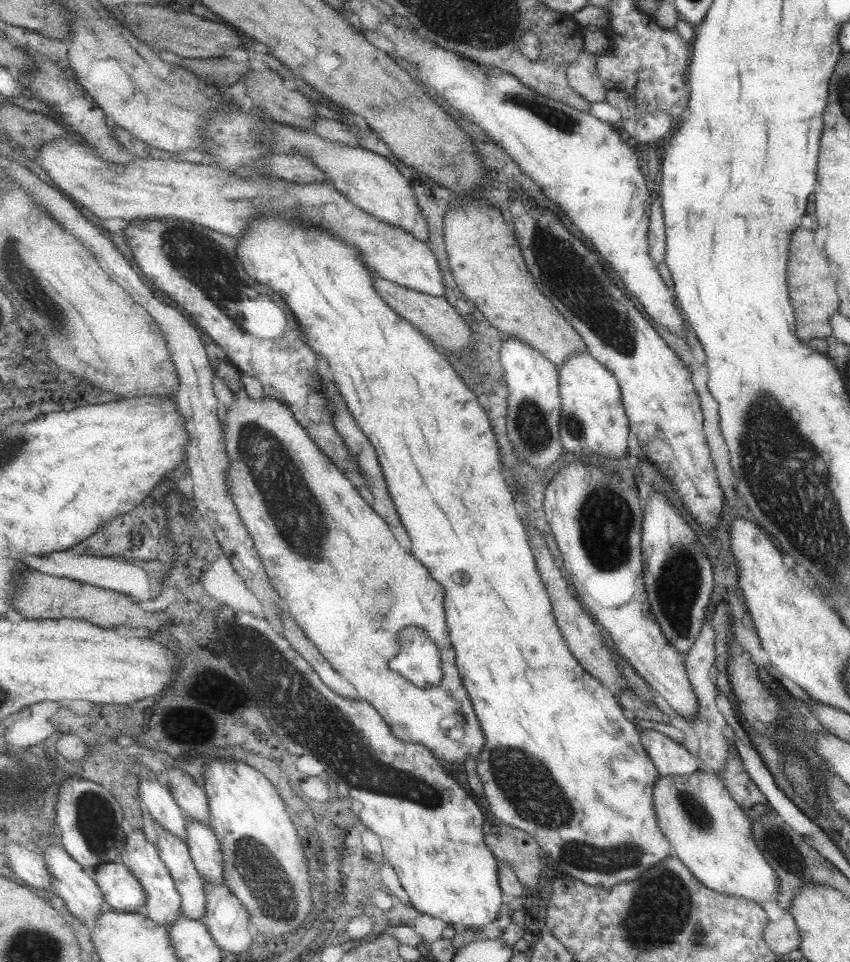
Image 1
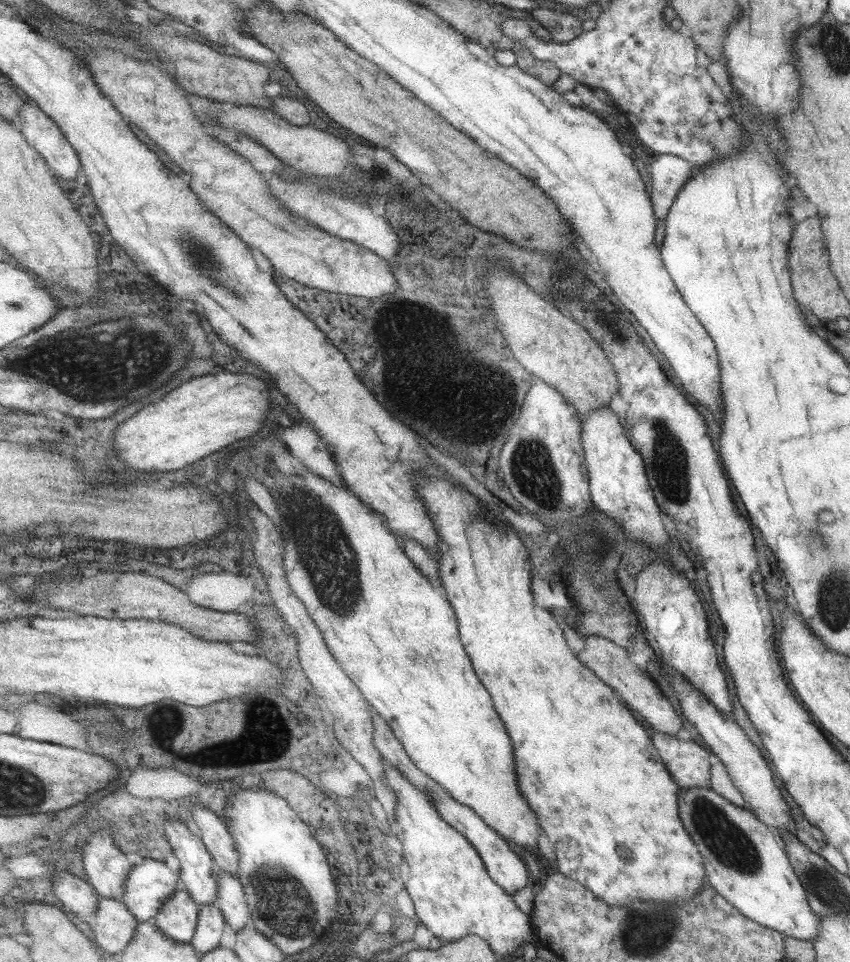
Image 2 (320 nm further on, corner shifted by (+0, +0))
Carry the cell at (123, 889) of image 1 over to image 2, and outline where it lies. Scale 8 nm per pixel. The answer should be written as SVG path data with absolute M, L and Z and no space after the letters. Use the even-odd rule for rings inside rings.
M144 859L142 864L133 867L130 872L128 890L126 890L123 902L140 922L147 922L155 919L160 914L165 901L172 898L178 889L182 887L178 871L171 870L162 860Z

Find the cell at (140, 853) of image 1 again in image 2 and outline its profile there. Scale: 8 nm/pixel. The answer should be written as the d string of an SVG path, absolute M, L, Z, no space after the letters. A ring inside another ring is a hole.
M180 888L161 907L156 916L157 926L169 938L183 943L191 943L196 935L196 928L200 920L201 906L185 888Z

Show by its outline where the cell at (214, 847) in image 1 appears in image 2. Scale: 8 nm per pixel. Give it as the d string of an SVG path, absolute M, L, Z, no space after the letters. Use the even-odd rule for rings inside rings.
M219 870L220 898L216 905L224 912L225 920L239 932L252 925L253 913L248 903L248 896L240 877L233 876L230 872Z

